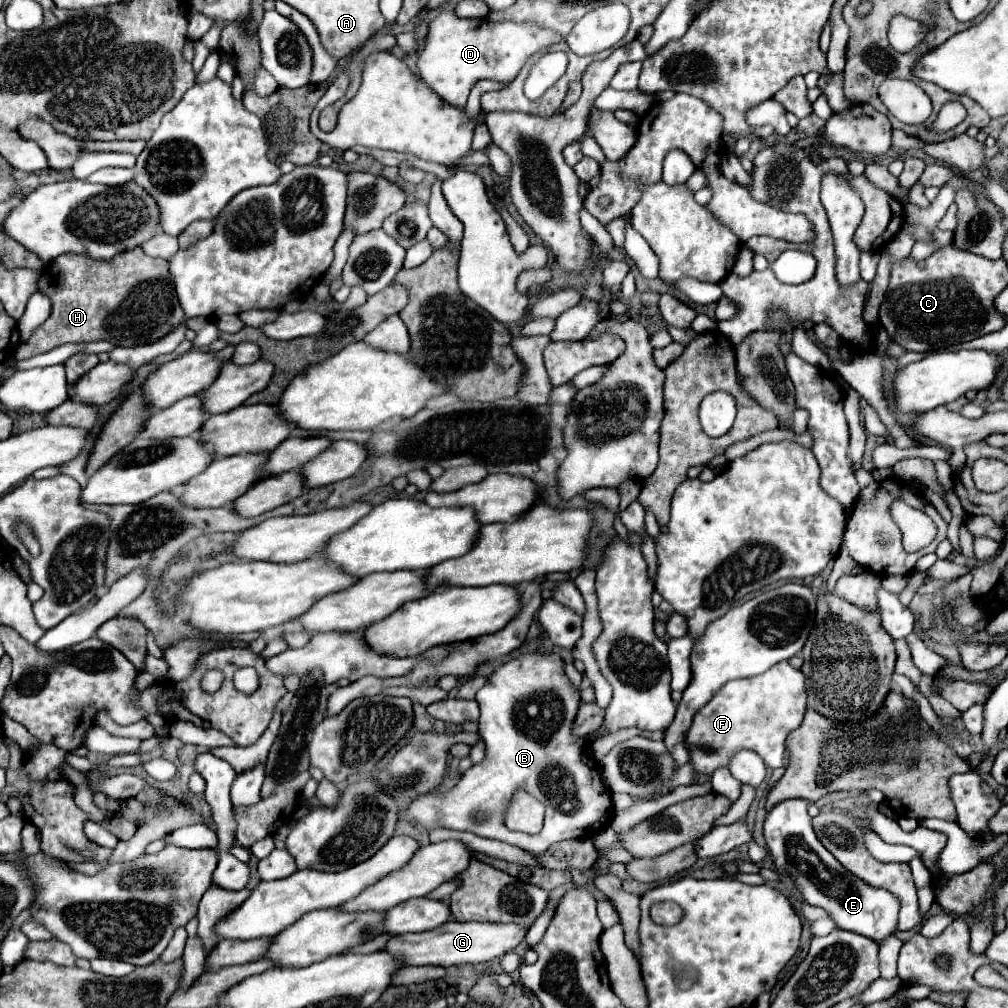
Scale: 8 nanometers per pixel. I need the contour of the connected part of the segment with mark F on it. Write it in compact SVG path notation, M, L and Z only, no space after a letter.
M788 662L774 664L770 670L766 670L760 676L754 676L754 678L732 680L732 682L724 684L724 688L704 708L700 708L694 714L692 724L690 724L688 732L686 732L686 740L684 740L684 744L686 744L688 752L690 752L690 764L694 766L694 770L698 774L712 776L716 768L728 766L736 752L752 750L764 760L766 766L780 768L780 766L784 766L784 742L786 742L786 736L802 724L804 712L806 712L804 674L800 670L796 670L796 668L792 668Z

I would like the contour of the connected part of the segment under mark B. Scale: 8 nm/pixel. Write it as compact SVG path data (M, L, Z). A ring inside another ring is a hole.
M534 650L504 662L486 678L486 686L482 686L480 692L476 694L476 702L480 706L480 736L486 742L486 758L480 764L468 768L450 790L424 794L410 802L408 806L400 808L400 820L422 826L428 832L436 828L474 832L484 838L508 842L526 852L542 852L554 842L576 838L576 830L600 828L608 822L608 814L612 810L610 790L604 786L596 762L590 756L582 756L584 738L572 736L572 720L580 706L580 692L570 686L564 674L564 660L558 654ZM516 788L524 788L526 792L534 794L548 808L544 828L536 836L510 832L504 826L504 810ZM476 814L482 814L484 820L476 820Z

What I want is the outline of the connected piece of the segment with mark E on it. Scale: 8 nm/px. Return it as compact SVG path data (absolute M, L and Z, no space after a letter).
M784 800L770 810L764 822L764 838L768 854L778 872L788 874L800 896L810 906L824 908L838 928L862 934L878 944L896 932L900 902L886 888L872 888L858 876L852 876L844 866L820 844L812 830L812 818L806 812L806 800Z

